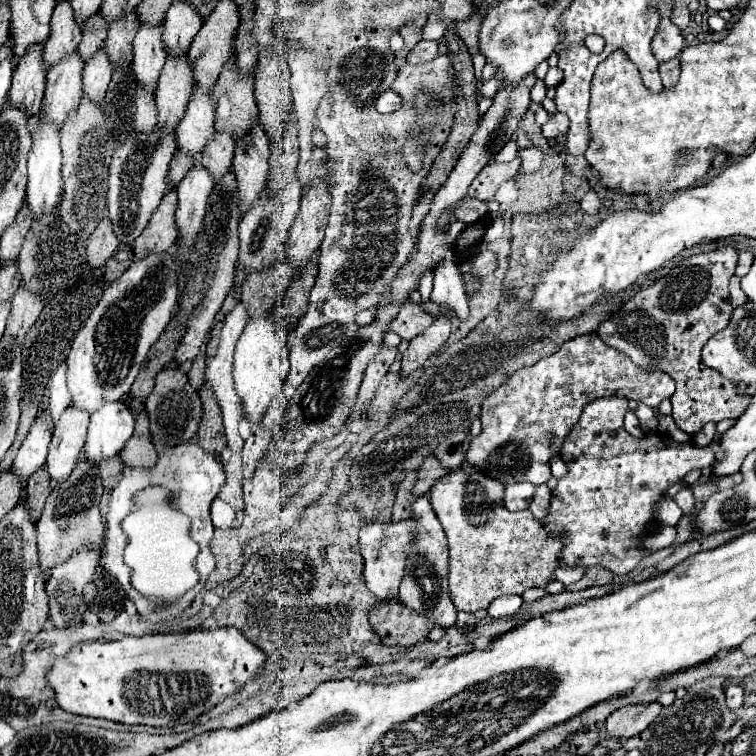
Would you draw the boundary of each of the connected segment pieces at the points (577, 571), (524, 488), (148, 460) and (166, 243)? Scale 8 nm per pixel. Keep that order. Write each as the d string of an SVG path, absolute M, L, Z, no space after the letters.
M560 567L556 571L556 581L562 581L564 585L572 585L580 581L586 573L586 567Z
M532 483L506 485L504 507L506 507L508 511L522 511L522 509L528 509L528 505L530 505L534 493L536 493L536 485L532 485Z
M142 413L136 419L136 429L134 435L130 437L130 441L126 443L126 449L122 449L120 453L122 461L126 467L154 467L158 457L156 457L156 449L150 441L150 429L148 429L148 421L146 421L146 413Z
M166 191L162 205L158 207L158 211L154 211L148 227L132 245L136 261L146 257L148 253L164 253L172 249L178 237L178 233L174 233L174 205L176 193Z

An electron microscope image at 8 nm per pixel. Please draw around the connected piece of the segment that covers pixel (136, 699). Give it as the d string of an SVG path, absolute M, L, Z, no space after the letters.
M218 627L218 629L194 629L188 633L166 633L166 635L144 635L144 637L122 637L120 641L108 641L108 643L82 643L76 649L72 649L64 659L58 659L54 669L48 673L48 681L56 693L58 705L74 715L86 715L86 717L98 717L98 719L108 719L124 725L152 725L152 727L174 727L178 723L194 723L202 713L210 711L218 703L222 703L226 697L238 693L250 679L254 679L266 665L266 653L256 647L252 641L248 641L242 631L234 627Z

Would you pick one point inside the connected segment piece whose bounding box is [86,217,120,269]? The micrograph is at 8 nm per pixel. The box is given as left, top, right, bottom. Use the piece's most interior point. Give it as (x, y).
(102, 245)

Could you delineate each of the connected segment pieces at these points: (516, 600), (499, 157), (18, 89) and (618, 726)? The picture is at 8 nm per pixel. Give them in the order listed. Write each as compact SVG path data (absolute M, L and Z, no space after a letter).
M502 595L498 599L494 599L488 607L488 615L498 619L498 617L506 617L506 615L516 615L518 609L522 605L522 597L520 595Z
M508 141L508 143L504 145L504 149L496 153L492 160L500 163L504 163L504 161L512 161L512 159L516 157L516 153L518 153L518 149L516 149L516 141Z
M34 45L26 57L16 65L12 87L8 93L8 103L16 109L22 109L26 117L34 117L42 107L44 87L46 87L46 69L42 65L42 45Z
M646 703L646 705L630 705L616 709L608 721L606 731L620 739L630 739L638 733L642 733L660 713L660 703Z

